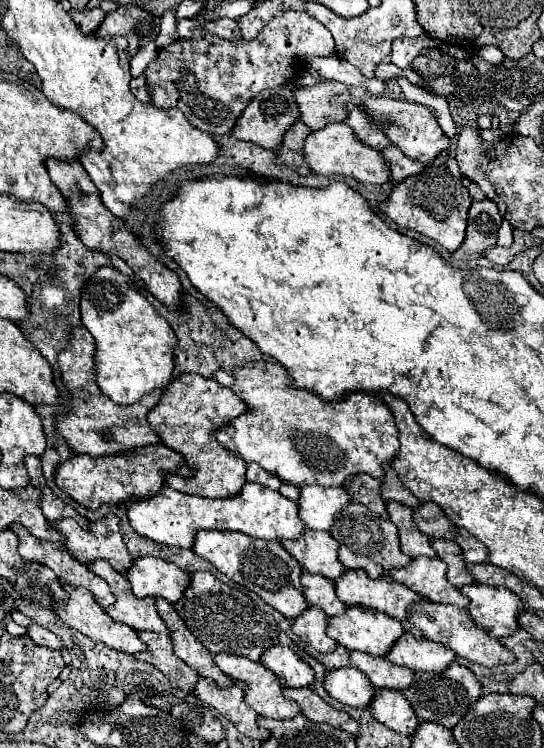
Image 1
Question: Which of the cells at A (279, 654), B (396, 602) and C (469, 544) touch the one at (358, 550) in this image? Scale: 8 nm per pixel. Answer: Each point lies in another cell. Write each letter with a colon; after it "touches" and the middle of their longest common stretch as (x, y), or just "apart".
A: apart
B: touches (366, 573)
C: apart

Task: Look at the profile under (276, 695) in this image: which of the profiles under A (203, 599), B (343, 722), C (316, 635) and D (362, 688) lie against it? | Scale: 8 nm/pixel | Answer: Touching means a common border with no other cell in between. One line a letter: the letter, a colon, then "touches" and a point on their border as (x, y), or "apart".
A: touches (237, 655)
B: touches (292, 700)
C: apart
D: apart

